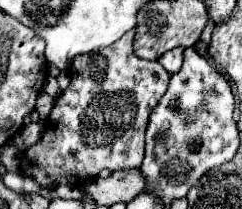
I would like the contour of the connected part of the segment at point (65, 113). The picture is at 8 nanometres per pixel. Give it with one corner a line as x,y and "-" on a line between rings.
135,29
107,49
75,57
67,69
71,83
57,97
43,137
21,153
19,169
37,185
77,185
97,177
101,169
119,171
141,165
149,115
165,95
171,75
159,63
143,61
133,53
133,35

